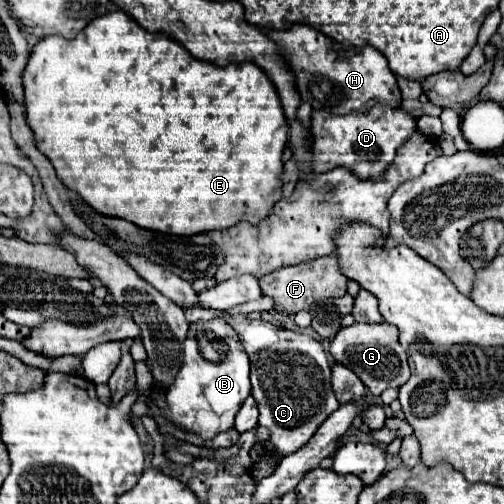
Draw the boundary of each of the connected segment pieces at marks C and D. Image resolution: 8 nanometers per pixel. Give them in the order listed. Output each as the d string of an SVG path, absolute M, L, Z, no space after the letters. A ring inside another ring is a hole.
M222 312L222 318L228 320L230 326L236 326L240 342L250 356L250 380L252 394L260 408L260 426L270 430L274 450L288 456L302 448L318 426L340 406L330 386L330 364L322 344L302 332L284 330L264 320L248 320L246 314L230 316L228 312ZM274 366L280 366L282 370ZM296 366L302 370L302 374L294 372ZM282 382L286 386L282 386Z
M378 104L374 106L368 114L332 114L332 112L324 112L324 110L314 110L312 112L312 138L314 138L314 168L316 172L328 172L328 168L350 168L356 176L368 176L368 178L376 178L382 176L384 170L392 164L396 150L402 146L402 142L416 130L416 120L406 114L402 108L390 108L386 104Z

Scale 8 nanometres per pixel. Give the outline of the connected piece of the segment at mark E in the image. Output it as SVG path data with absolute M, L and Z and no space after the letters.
M118 10L104 14L102 18L94 18L94 22L90 22L90 26L86 26L86 30L82 30L74 40L66 40L62 36L48 36L40 40L28 58L28 64L22 72L22 82L24 82L26 120L34 134L36 148L52 162L60 182L64 182L68 190L76 192L94 212L102 216L124 218L140 228L154 232L194 236L210 230L230 228L240 220L258 224L280 200L282 152L288 142L288 122L284 118L272 82L252 62L238 62L220 68L210 62L196 60L184 50L184 46L178 46L178 42L168 40L164 34L150 34L142 30L130 16Z

